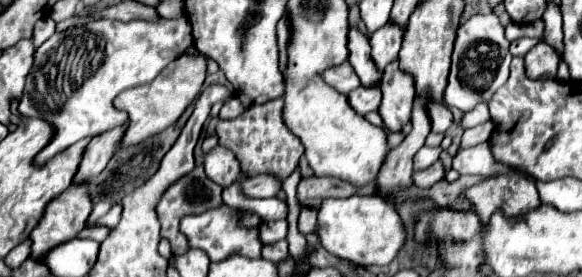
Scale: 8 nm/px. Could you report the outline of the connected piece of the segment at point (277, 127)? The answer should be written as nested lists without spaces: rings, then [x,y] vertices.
[[[282,98],[258,108],[248,108],[234,120],[220,120],[216,124],[216,136],[220,146],[232,150],[238,156],[248,178],[272,174],[284,182],[296,170],[302,156],[300,140],[282,124]]]

